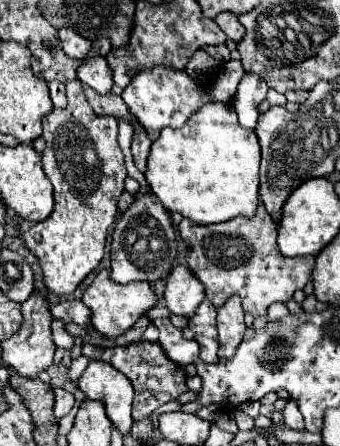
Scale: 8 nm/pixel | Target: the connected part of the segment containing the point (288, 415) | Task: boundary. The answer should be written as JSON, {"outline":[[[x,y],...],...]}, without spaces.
{"outline":[[[289,402],[287,406],[285,406],[285,410],[283,410],[283,420],[285,420],[285,424],[289,426],[289,428],[293,428],[293,430],[305,430],[305,424],[303,424],[303,416],[299,414],[299,410],[297,410],[297,406],[295,406],[295,402]]]}

